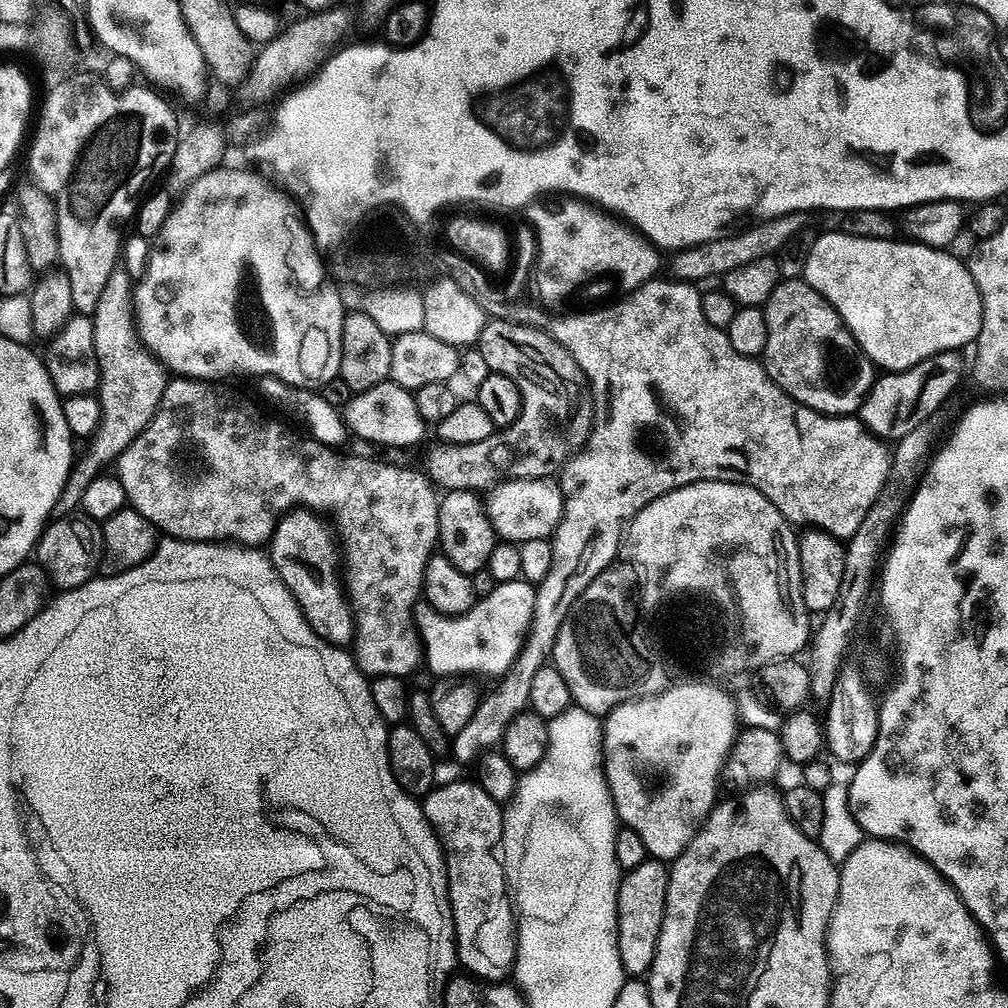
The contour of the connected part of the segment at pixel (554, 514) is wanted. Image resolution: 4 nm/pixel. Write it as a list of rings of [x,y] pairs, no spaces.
[[[555,479],[507,480],[491,489],[486,507],[497,537],[517,546],[527,540],[546,540],[556,531],[564,513],[564,491]]]

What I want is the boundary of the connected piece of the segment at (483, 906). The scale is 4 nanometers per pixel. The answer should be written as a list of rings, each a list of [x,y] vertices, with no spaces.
[[[456,780],[453,784],[442,784],[423,797],[422,807],[444,853],[448,901],[456,931],[456,958],[465,973],[484,982],[500,982],[507,972],[509,975],[513,971],[516,962],[518,927],[500,851],[504,808],[479,783]]]

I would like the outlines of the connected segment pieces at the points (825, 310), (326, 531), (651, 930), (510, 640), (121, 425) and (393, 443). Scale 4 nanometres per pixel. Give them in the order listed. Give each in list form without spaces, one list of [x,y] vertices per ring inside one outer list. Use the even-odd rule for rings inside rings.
[[[801,278],[781,279],[762,307],[768,330],[762,363],[770,379],[790,398],[825,416],[859,413],[866,394],[872,389],[873,380],[868,377],[868,371],[874,365],[860,351],[834,306]]]
[[[299,506],[285,512],[272,531],[270,555],[278,578],[298,602],[314,634],[336,648],[344,648],[356,639],[356,618],[342,574],[332,572],[332,548],[336,544],[330,544],[330,538],[338,538],[337,533],[320,516],[323,515]],[[318,570],[330,570],[330,574],[320,574]]]
[[[649,858],[642,862],[642,866],[634,866],[634,870],[621,875],[616,907],[618,954],[629,977],[643,977],[654,962],[654,950],[658,946],[658,934],[662,930],[662,918],[666,906],[668,869],[669,865],[665,861]]]
[[[521,578],[497,584],[490,594],[479,597],[472,608],[463,612],[461,616],[444,616],[441,612],[435,612],[426,602],[417,603],[412,610],[412,619],[422,645],[422,660],[426,668],[428,664],[429,670],[436,676],[468,676],[471,672],[476,676],[494,676],[494,678],[504,676],[518,658],[532,627],[535,597],[535,587]]]
[[[117,266],[110,274],[91,317],[94,348],[100,367],[98,395],[102,406],[102,422],[91,440],[96,444],[96,456],[109,465],[119,460],[126,446],[130,446],[130,442],[134,442],[134,438],[138,438],[138,434],[142,434],[144,427],[154,418],[170,373],[140,338],[140,331],[136,328],[134,280],[123,272],[123,267]]]
[[[390,378],[370,390],[353,395],[342,409],[342,419],[351,435],[353,432],[358,439],[368,444],[381,444],[384,448],[412,448],[426,431],[422,414],[418,414],[415,395]]]

